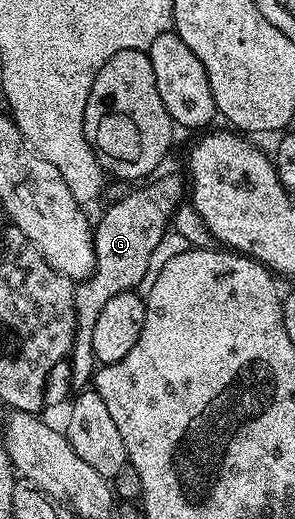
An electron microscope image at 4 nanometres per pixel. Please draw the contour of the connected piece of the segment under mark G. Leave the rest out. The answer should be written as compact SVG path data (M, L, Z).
M157 176L155 179L149 180L147 183L141 184L139 187L141 189L136 189L133 193L128 193L125 195L121 201L116 201L112 206L109 207L108 210L105 211L104 214L100 217L100 222L95 222L94 225L94 267L92 268L92 274L87 277L86 280L79 282L75 286L76 294L74 295L74 311L76 312L76 334L74 335L74 339L72 340L72 352L70 354L70 376L72 378L73 386L76 387L84 387L84 385L93 380L94 374L98 368L98 362L96 356L94 355L94 347L92 346L92 340L94 339L94 323L98 320L98 315L102 312L102 307L106 307L107 301L109 299L114 299L114 295L122 295L123 293L130 293L135 290L136 285L142 279L142 275L146 275L146 271L148 270L148 260L150 259L150 255L154 251L154 247L158 247L158 243L163 239L165 233L169 232L170 222L173 220L173 214L176 209L179 208L182 202L186 197L186 181L183 176L180 177L160 177Z

